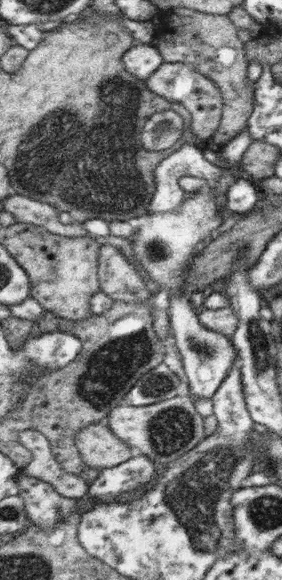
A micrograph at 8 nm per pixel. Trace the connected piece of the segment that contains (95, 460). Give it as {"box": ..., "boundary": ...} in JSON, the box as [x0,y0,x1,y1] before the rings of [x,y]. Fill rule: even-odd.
{"box":[74,420,135,468],"boundary":[[[106,420],[93,422],[74,435],[74,442],[87,468],[115,467],[135,455],[131,446],[119,439]]]}

